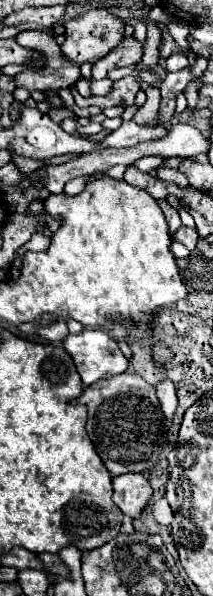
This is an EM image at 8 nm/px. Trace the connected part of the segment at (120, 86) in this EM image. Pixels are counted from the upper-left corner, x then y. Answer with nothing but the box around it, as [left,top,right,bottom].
[71,76,141,108]

